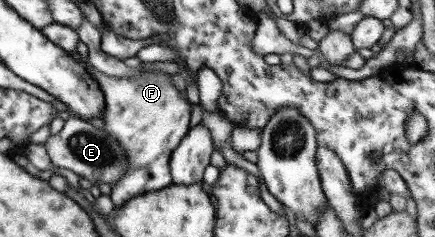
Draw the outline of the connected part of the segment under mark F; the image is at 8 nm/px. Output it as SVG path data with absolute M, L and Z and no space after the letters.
M78 41L75 50L81 56L83 66L95 79L104 97L102 132L115 140L123 153L126 170L110 185L108 195L113 207L119 208L123 202L145 194L145 191L158 191L171 184L169 156L188 132L190 111L187 101L172 85L171 76L160 71L145 71L138 67L138 75L128 78L110 77L99 72L87 61L87 47Z

